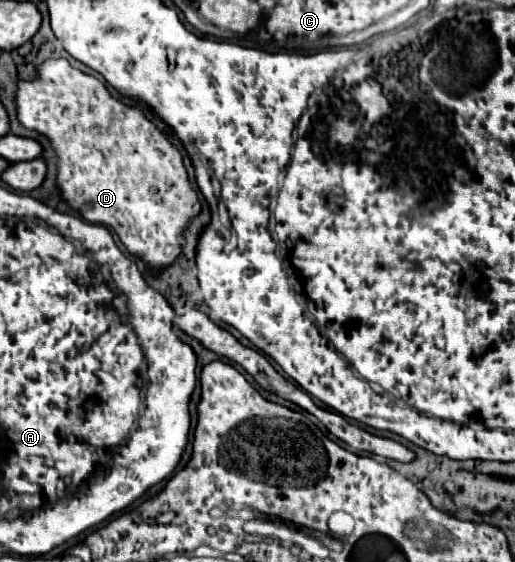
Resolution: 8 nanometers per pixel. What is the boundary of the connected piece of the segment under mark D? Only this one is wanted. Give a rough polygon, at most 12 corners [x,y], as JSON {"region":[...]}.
{"region":[[66,59],[20,85],[56,183],[154,273],[198,215],[180,151]]}

